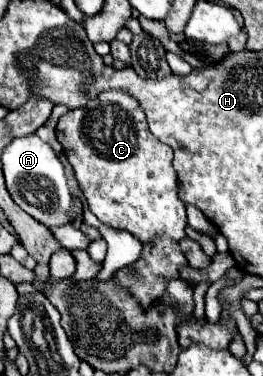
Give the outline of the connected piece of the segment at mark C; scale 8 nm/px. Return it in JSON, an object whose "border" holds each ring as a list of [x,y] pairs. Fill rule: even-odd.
{"border":[[[106,91],[88,101],[86,107],[68,111],[56,125],[56,135],[64,147],[64,155],[76,171],[78,185],[88,209],[106,225],[130,231],[140,241],[150,241],[158,233],[170,235],[174,241],[186,237],[186,211],[176,193],[176,171],[172,167],[172,149],[160,143],[148,129],[146,115],[134,97],[124,91]]]}

